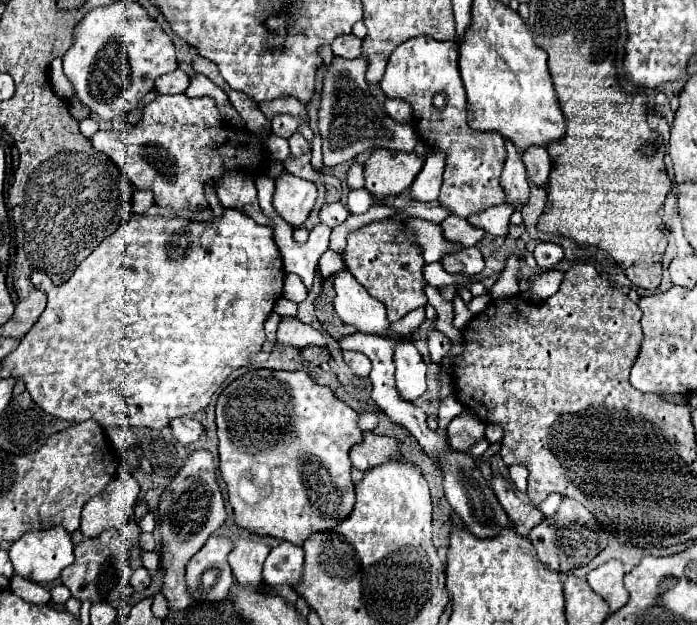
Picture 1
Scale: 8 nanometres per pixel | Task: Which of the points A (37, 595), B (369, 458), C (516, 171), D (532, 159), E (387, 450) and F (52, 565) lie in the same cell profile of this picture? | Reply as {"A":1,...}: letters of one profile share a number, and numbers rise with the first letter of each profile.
{"A":1,"B":2,"C":3,"D":4,"E":2,"F":5}

